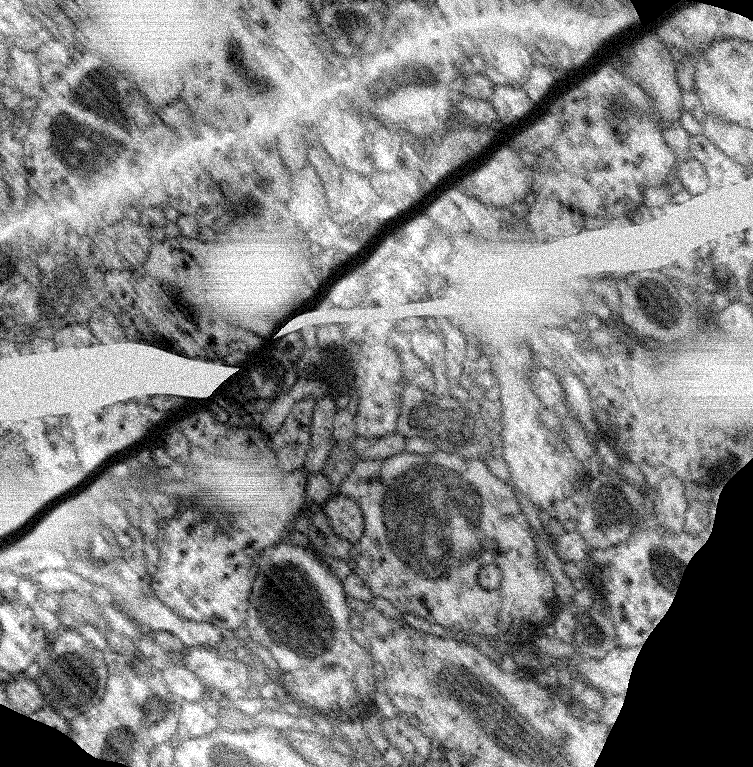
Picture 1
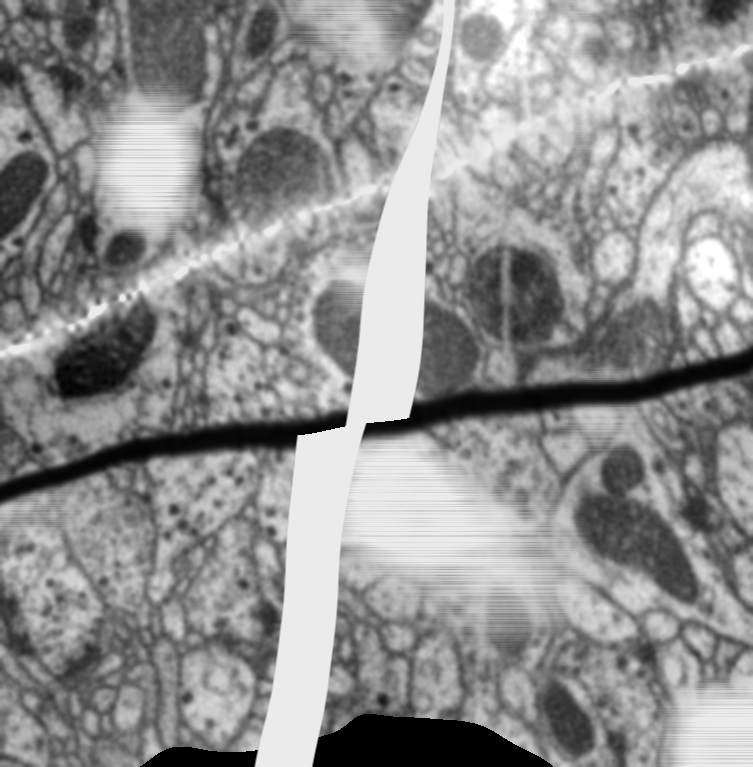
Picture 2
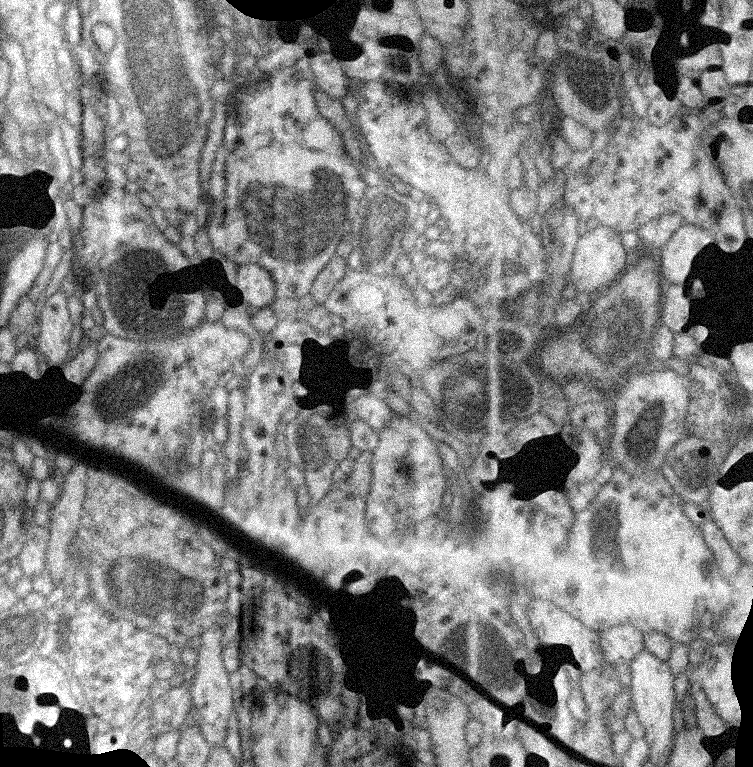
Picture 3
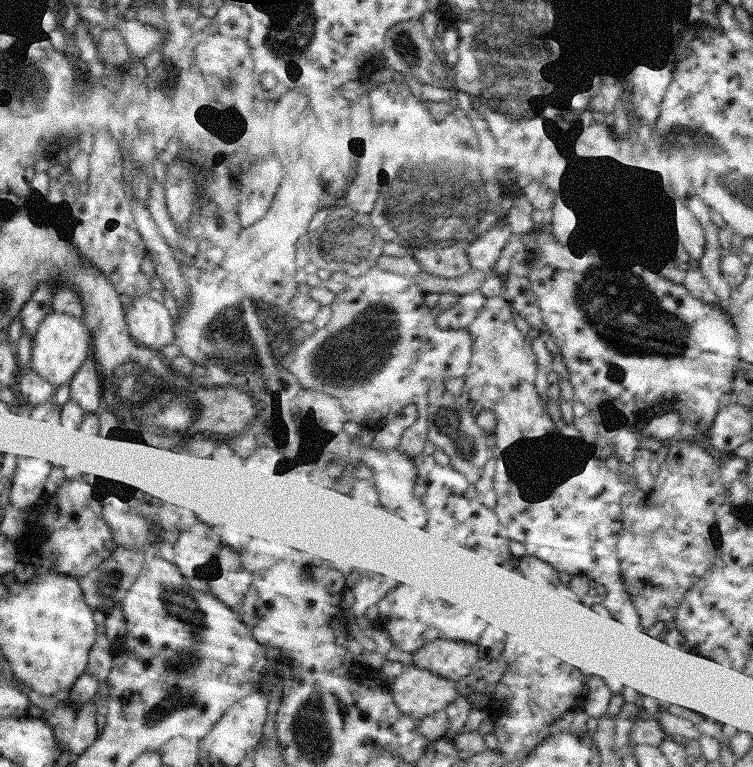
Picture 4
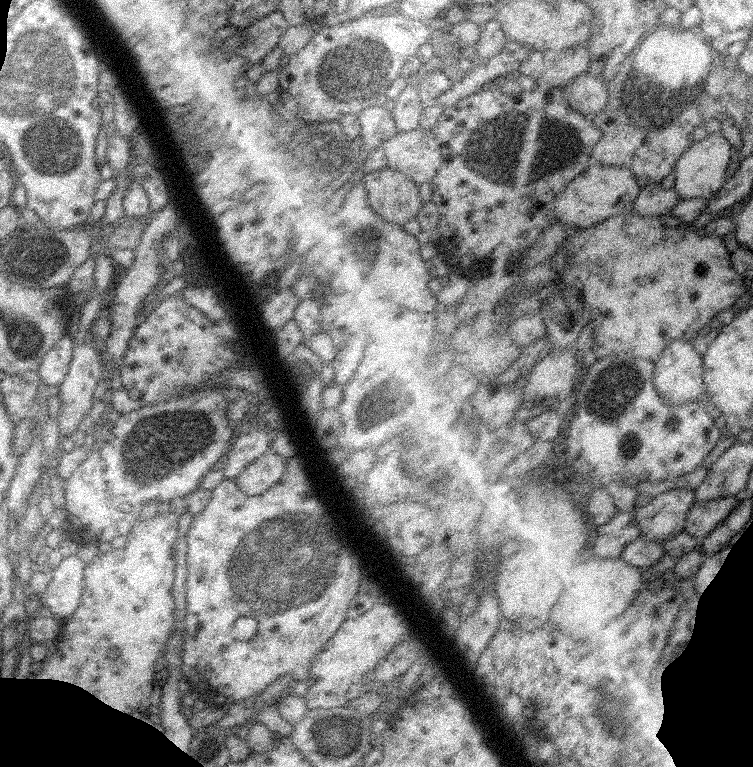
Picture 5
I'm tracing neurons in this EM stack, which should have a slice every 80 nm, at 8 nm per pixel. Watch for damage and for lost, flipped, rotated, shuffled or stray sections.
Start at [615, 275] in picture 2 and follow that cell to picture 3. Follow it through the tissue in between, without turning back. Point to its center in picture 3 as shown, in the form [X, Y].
[598, 257]

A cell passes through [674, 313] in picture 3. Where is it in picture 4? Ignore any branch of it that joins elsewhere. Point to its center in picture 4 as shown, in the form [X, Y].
[84, 389]

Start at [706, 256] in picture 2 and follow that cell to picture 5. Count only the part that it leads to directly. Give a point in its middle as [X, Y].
[605, 590]

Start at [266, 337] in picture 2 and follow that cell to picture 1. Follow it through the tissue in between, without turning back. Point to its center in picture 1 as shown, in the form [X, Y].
[319, 420]

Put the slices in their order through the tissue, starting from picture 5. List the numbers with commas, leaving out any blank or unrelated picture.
5, 1, 3, 4, 2

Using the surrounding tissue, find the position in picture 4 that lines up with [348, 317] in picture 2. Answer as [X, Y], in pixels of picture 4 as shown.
[370, 333]

